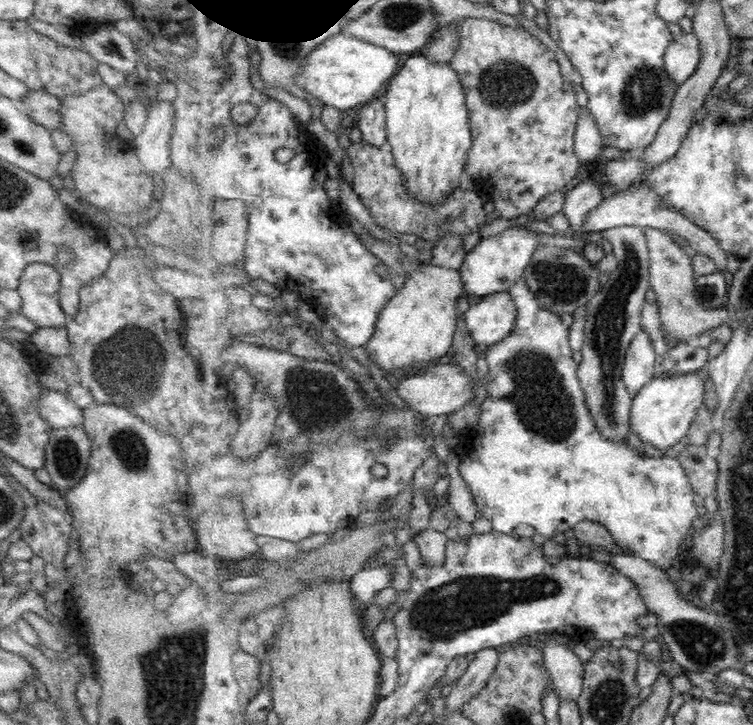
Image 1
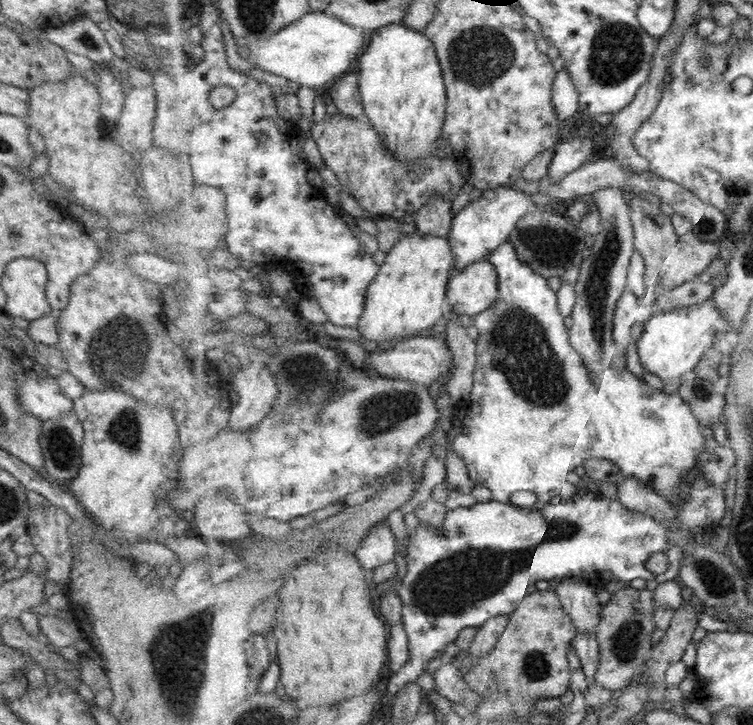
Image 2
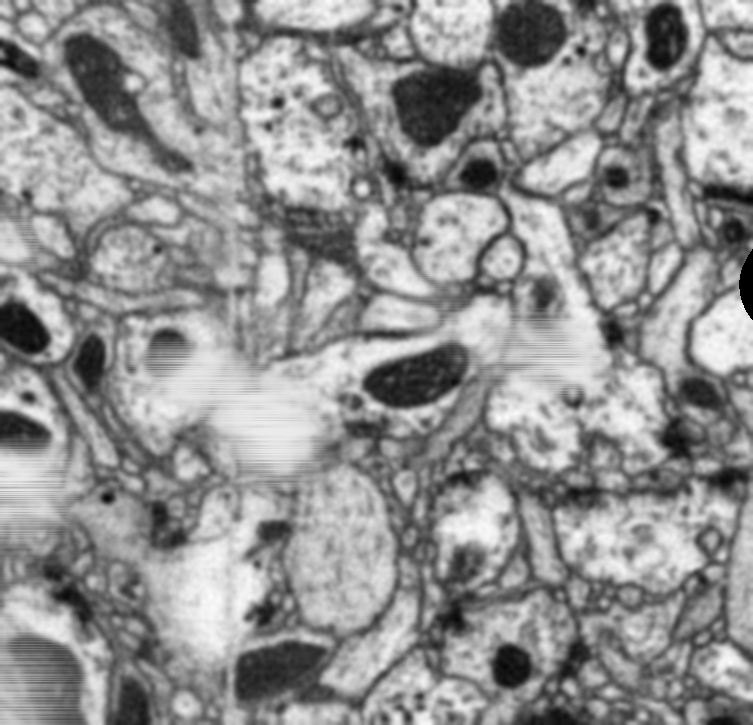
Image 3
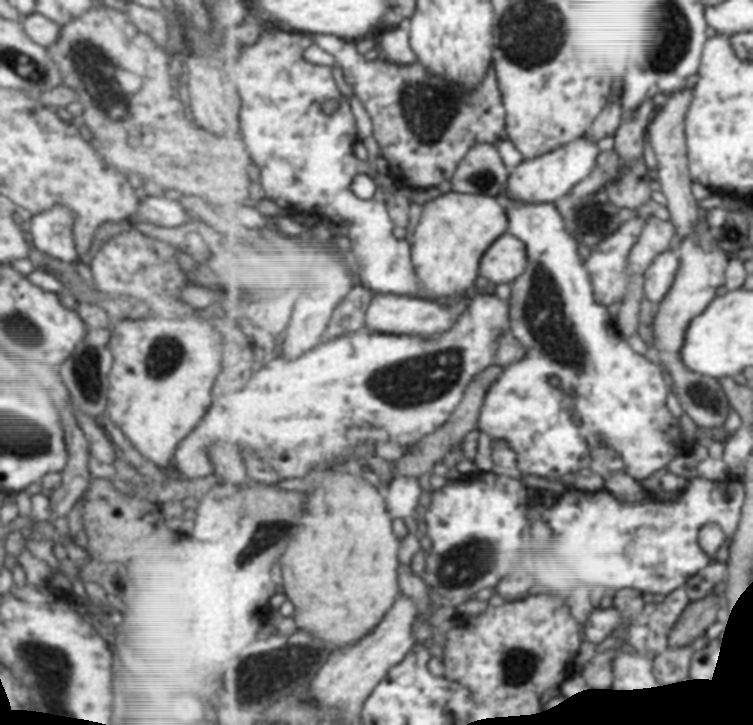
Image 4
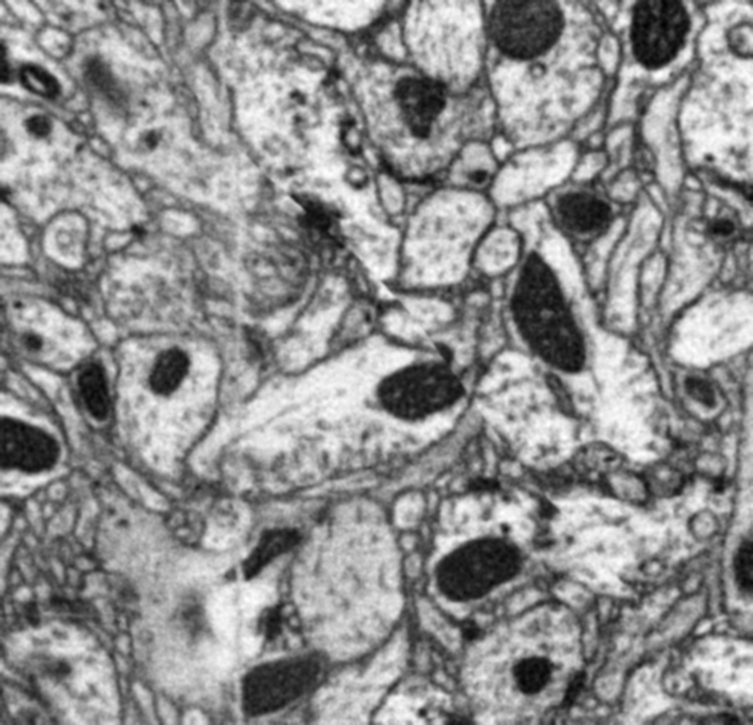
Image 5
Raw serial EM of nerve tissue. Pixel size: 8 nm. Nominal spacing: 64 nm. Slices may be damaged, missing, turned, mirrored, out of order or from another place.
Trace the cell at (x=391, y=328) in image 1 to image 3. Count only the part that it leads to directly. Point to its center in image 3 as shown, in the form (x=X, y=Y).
(x=455, y=229)

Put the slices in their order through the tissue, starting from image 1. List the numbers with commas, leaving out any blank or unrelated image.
1, 2, 5, 4, 3

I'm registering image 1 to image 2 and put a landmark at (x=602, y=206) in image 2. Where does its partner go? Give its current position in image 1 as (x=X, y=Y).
(x=619, y=243)

